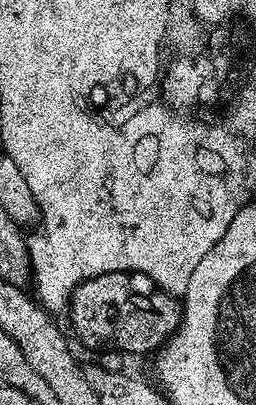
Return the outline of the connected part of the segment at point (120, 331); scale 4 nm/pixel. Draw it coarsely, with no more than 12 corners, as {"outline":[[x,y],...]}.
{"outline":[[139,270],[74,289],[74,334],[94,350],[150,354],[182,304]]}

